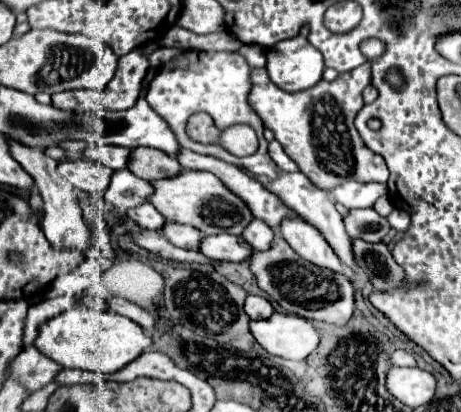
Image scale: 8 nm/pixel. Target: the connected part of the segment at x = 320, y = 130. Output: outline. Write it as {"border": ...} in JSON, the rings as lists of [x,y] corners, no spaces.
{"border":[[[362,64],[350,72],[340,74],[334,82],[320,80],[306,92],[284,92],[270,78],[266,68],[252,68],[248,104],[262,118],[264,126],[274,132],[274,138],[282,144],[284,152],[298,164],[316,186],[330,190],[342,184],[346,178],[356,182],[388,182],[386,162],[374,154],[360,138],[354,118],[364,106],[362,90],[370,84],[370,64]]]}

